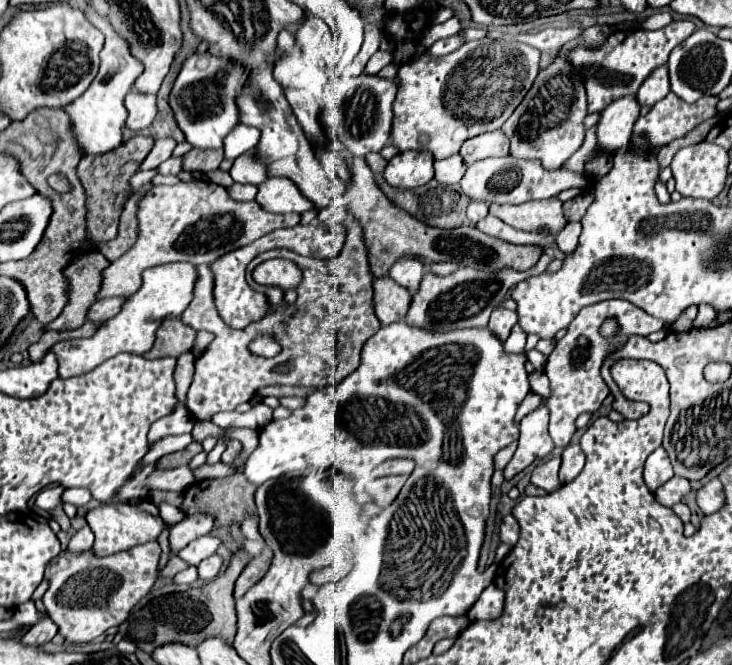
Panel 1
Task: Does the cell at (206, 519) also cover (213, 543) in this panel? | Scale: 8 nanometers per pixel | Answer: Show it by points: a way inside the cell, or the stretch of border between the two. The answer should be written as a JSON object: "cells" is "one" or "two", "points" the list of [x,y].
{"cells":"two","points":[[177,554],[192,540],[197,540],[200,536],[210,533]]}

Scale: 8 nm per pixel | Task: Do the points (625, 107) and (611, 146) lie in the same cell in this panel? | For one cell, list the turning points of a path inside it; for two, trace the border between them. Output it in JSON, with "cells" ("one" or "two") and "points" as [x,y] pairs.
{"cells":"one","points":[[619,121]]}

